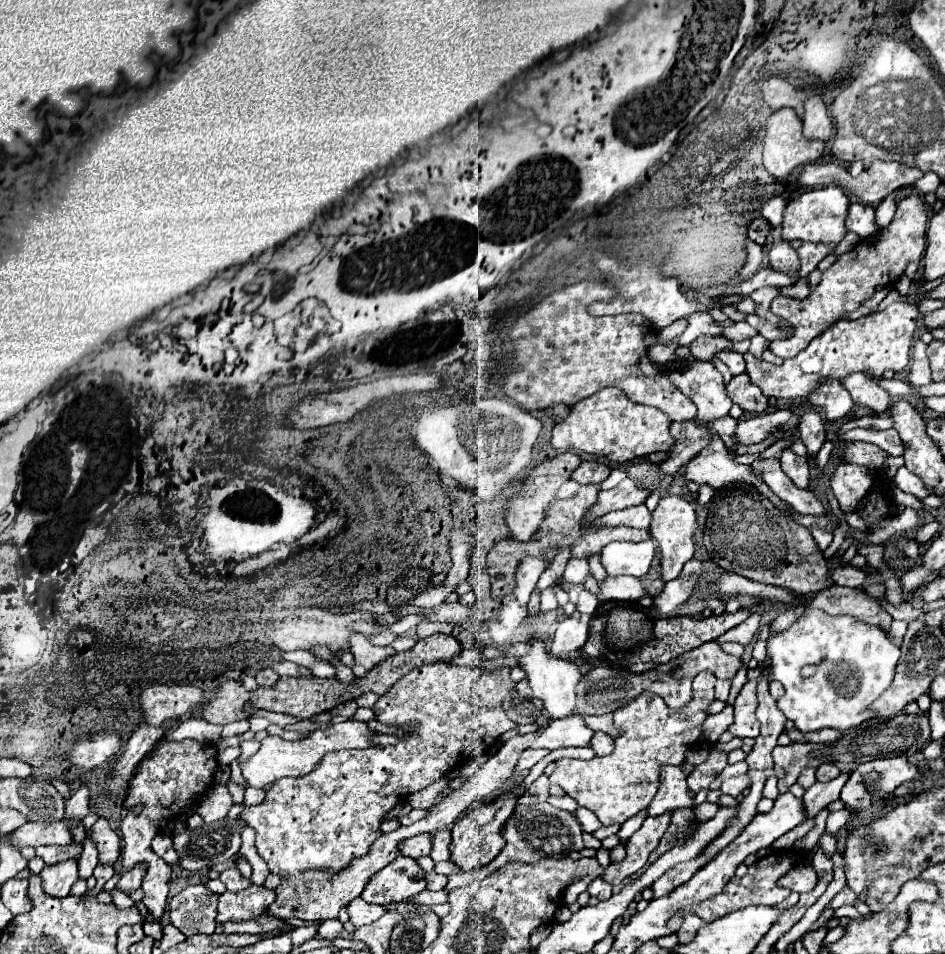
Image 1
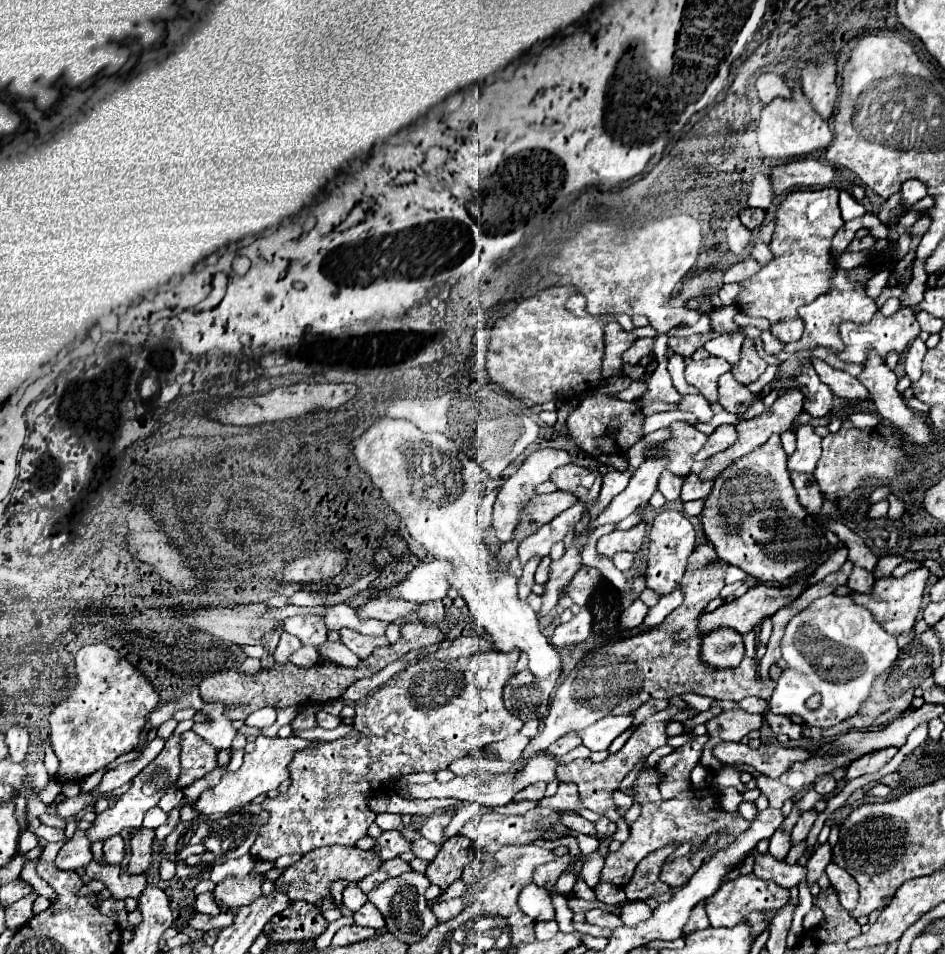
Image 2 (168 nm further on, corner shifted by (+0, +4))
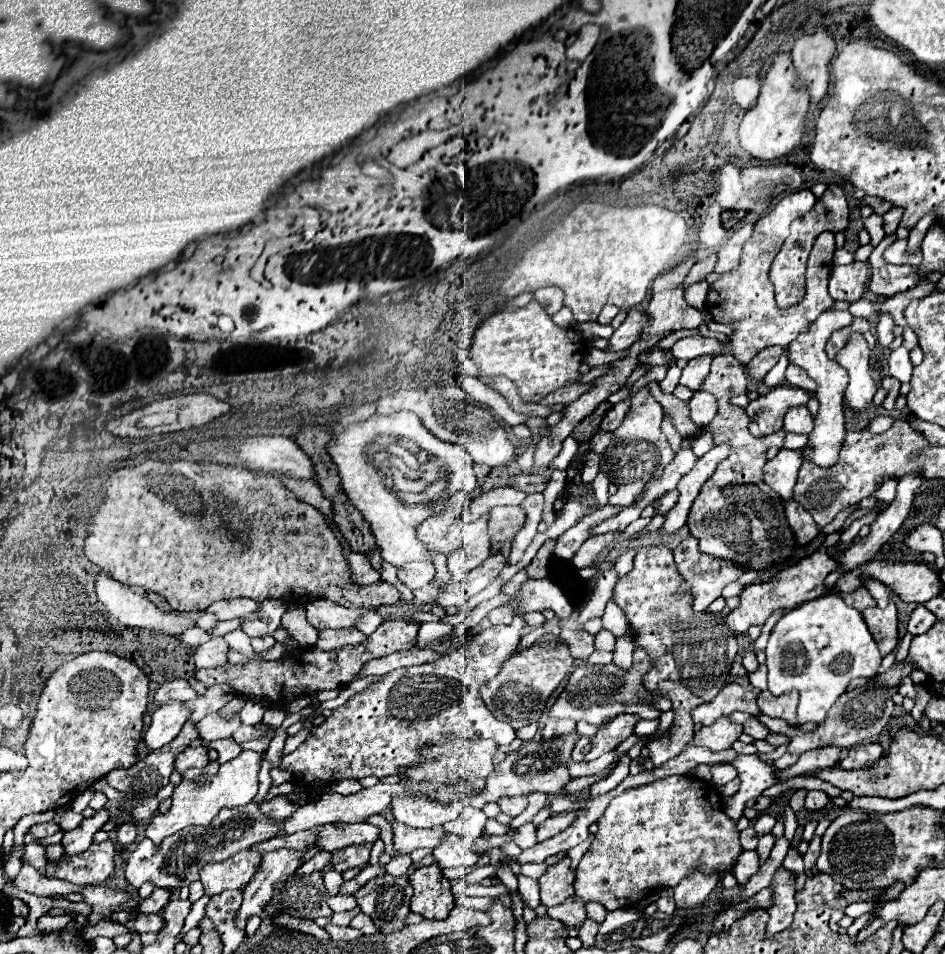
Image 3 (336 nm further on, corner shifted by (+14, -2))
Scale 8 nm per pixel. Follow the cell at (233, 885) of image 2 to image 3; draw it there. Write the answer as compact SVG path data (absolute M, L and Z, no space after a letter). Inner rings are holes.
M254 850L238 852L218 864L206 864L200 870L200 882L208 896L220 894L224 890L236 890L246 886L254 872L260 868L260 856Z

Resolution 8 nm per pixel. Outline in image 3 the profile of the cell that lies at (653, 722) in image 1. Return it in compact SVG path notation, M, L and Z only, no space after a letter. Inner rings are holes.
M576 812L550 816L550 820L542 822L542 824L536 828L536 842L544 842L544 840L560 834L562 830L566 830L566 826L570 826L570 822L574 820L574 816L576 816Z

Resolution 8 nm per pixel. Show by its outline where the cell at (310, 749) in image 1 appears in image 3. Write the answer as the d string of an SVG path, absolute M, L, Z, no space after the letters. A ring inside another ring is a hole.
M242 750L240 756L220 766L220 770L214 776L200 774L196 780L182 778L182 782L176 786L172 794L172 806L168 812L156 812L146 826L146 838L150 838L156 846L156 852L160 850L160 844L166 836L172 836L174 832L186 828L186 826L208 826L216 818L216 814L222 808L240 808L254 800L258 792L258 770L260 770L260 754L254 750Z

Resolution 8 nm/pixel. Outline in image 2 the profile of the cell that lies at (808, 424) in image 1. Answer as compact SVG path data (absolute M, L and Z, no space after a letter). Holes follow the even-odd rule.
M802 424L796 430L796 436L798 436L796 452L788 458L788 470L812 474L814 468L816 468L816 462L820 458L820 442L822 442L822 438L814 432L812 424Z

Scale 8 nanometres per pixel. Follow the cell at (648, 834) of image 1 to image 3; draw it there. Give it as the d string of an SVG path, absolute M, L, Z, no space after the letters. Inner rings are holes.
M670 776L670 780L658 780L646 788L626 790L610 802L604 816L598 818L596 824L598 832L594 834L594 842L576 868L574 896L570 896L564 904L548 908L550 918L560 920L574 930L578 930L586 920L586 902L600 902L606 910L636 906L644 896L660 888L674 888L694 868L706 874L726 872L742 854L736 822L722 810L720 792L714 784L696 776Z

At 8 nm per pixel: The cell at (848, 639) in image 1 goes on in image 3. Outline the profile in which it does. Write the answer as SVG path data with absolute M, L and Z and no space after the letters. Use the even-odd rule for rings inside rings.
M826 594L788 610L774 626L764 652L768 666L768 690L774 696L792 688L800 692L800 724L820 724L850 680L860 676L872 678L882 662L862 614L844 604L838 594Z

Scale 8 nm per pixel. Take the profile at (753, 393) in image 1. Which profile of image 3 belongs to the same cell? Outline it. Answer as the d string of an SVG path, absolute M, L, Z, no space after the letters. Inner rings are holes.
M694 392L692 400L688 402L688 408L690 408L690 420L696 426L704 428L714 418L716 400L714 396L710 396L710 392Z

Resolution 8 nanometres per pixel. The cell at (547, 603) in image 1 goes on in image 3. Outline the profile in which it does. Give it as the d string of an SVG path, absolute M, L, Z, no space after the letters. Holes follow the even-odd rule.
M494 608L490 614L488 614L488 620L492 626L496 624L510 624L512 622L512 614L510 614L510 608Z

